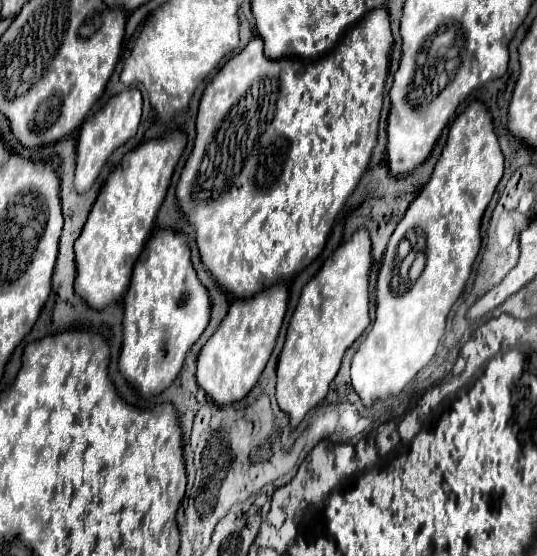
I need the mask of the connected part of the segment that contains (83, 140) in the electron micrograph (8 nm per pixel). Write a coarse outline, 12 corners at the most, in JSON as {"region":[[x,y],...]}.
{"region":[[138,89],[114,95],[82,123],[76,191],[92,187],[108,157],[136,135]]}

